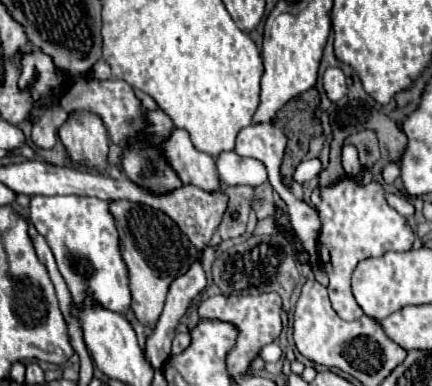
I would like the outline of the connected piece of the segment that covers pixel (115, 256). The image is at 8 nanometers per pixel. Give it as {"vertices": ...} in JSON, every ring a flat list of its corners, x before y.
{"vertices":[[33,196,29,204,29,220,47,240,57,268,67,282,73,304,83,308,83,300,89,294,97,306,125,316,131,308,129,276,109,206,111,200,99,200,93,196]]}

